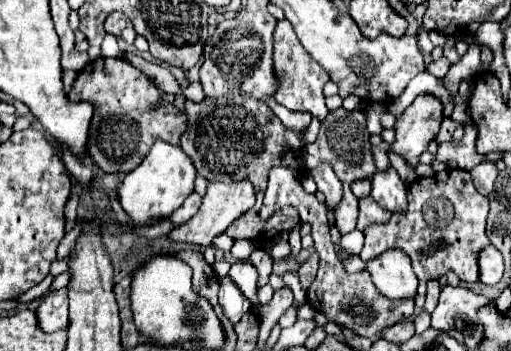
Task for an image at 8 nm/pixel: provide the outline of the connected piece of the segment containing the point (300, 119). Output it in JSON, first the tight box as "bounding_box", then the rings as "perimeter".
{"bounding_box":[265,96,312,134],"perimeter":[[[272,96],[268,97],[265,103],[273,113],[278,116],[278,120],[280,120],[288,130],[292,130],[292,132],[296,132],[296,134],[304,132],[304,130],[308,128],[310,120],[312,120],[312,118],[308,118],[308,114],[292,114],[290,110],[284,110],[284,106],[278,104]]]}

